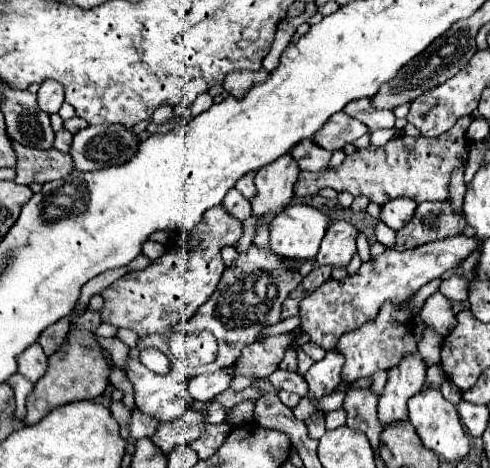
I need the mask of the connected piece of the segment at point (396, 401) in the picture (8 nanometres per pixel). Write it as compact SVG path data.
M405 354L405 358L401 358L393 370L389 370L385 390L379 398L379 420L383 426L407 418L407 400L421 392L425 372L427 364L423 358L411 358L409 354Z

